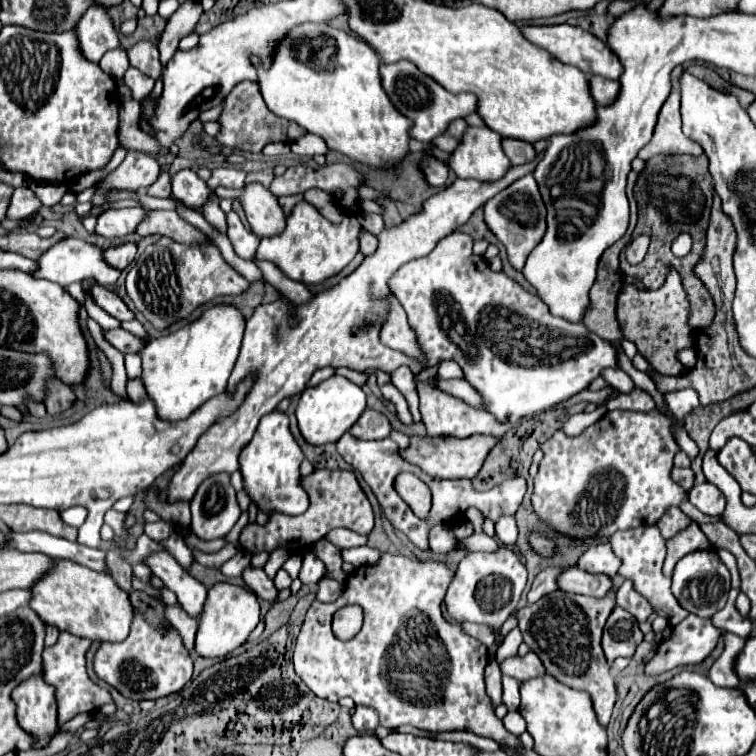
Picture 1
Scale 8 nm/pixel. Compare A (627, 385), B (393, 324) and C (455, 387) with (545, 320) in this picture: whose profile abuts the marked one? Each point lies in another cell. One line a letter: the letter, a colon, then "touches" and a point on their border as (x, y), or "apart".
A: touches (608, 369)
B: touches (406, 316)
C: touches (477, 391)

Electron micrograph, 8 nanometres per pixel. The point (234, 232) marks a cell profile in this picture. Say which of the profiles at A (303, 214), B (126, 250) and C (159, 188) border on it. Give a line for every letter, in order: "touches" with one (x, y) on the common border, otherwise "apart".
A: touches (256, 249)
B: apart
C: apart

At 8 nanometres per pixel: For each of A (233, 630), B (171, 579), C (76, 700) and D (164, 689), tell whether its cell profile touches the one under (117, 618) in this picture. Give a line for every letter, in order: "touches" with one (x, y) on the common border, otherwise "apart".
A: apart
B: apart
C: touches (76, 635)
D: touches (127, 632)

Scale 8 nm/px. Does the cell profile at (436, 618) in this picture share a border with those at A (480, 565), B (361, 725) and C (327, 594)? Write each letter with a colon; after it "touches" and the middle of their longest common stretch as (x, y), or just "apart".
A: touches (444, 599)
B: touches (371, 709)
C: touches (333, 600)

